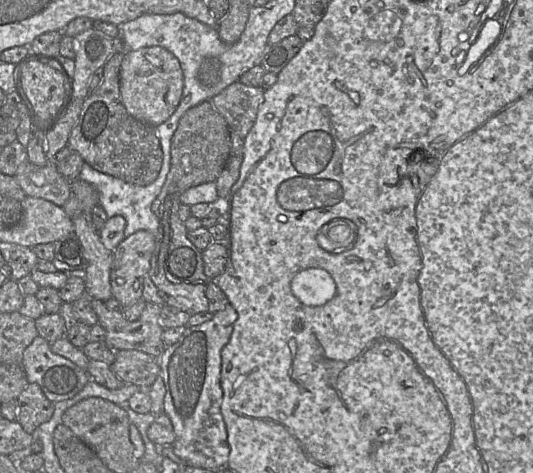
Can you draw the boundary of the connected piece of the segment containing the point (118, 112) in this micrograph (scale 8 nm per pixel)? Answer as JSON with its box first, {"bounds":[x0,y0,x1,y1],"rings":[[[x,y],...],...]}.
{"bounds":[68,52,163,186],"rings":[[[115,52],[105,63],[102,82],[85,98],[68,145],[97,171],[134,185],[147,186],[159,174],[163,153],[156,128],[132,117],[122,104],[119,74],[123,57],[123,53]]]}

